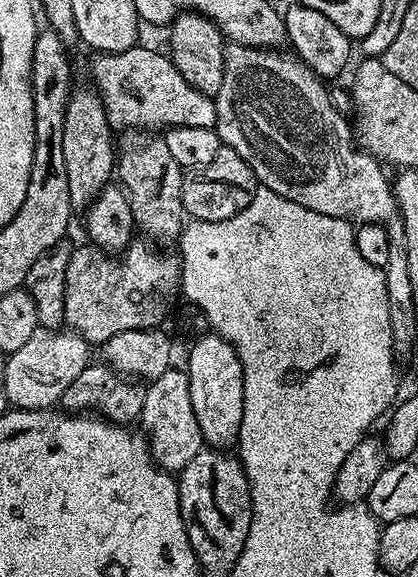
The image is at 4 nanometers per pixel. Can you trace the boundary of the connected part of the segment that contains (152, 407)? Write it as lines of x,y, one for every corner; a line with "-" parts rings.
171,369
159,377
148,380
139,427
147,436
149,452
153,454
153,460
157,462
157,466
167,472
181,472
187,465
187,461
191,461
195,453
202,451
205,438
191,403
188,370

